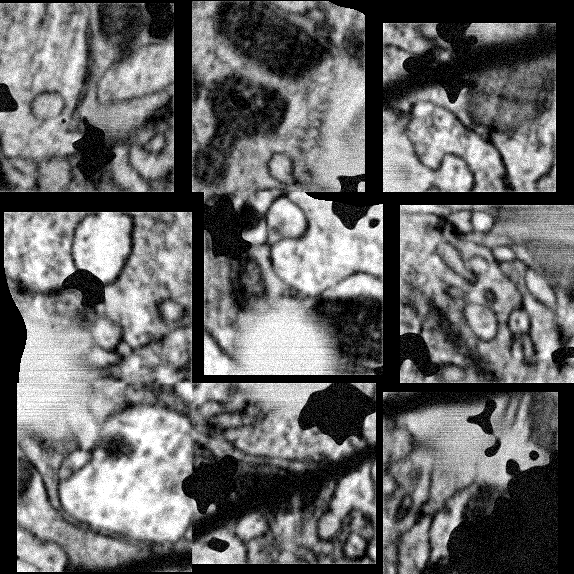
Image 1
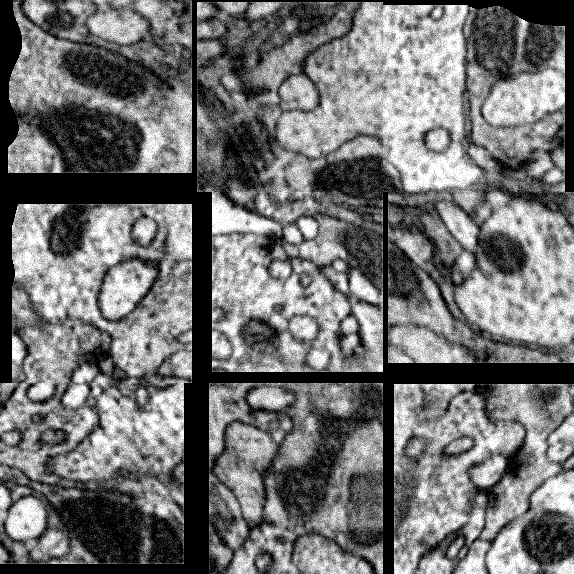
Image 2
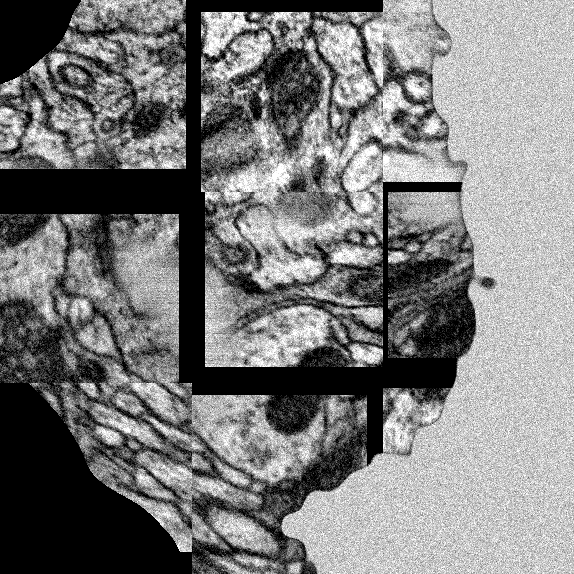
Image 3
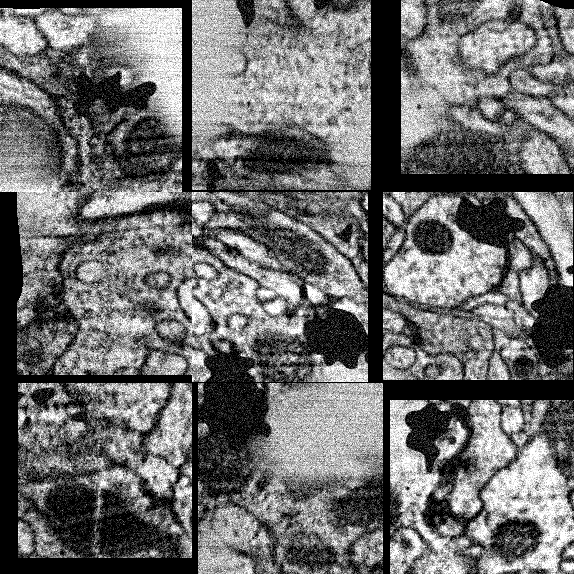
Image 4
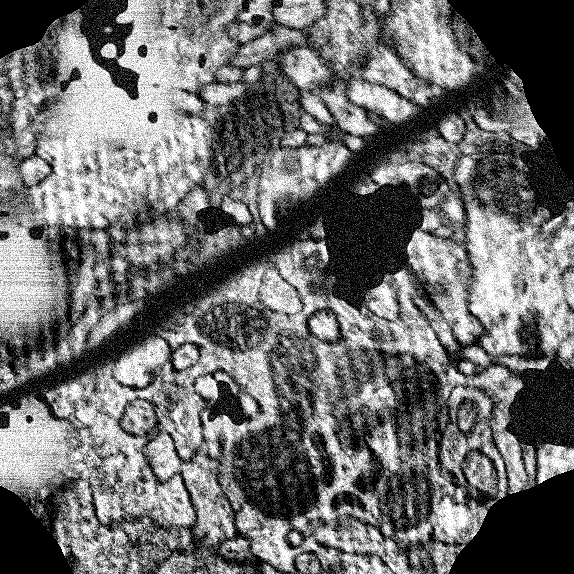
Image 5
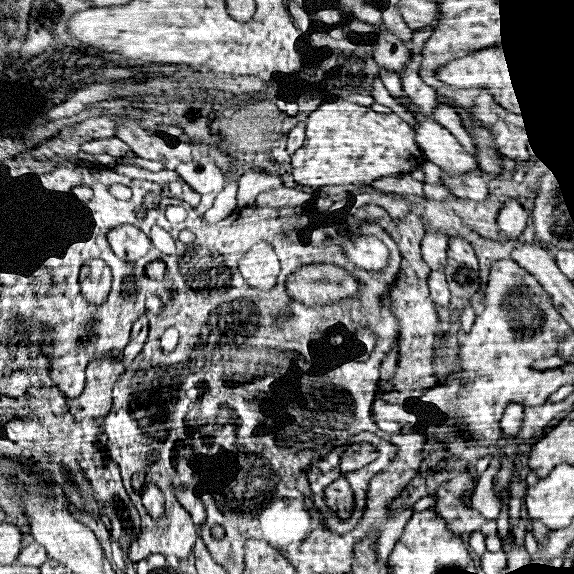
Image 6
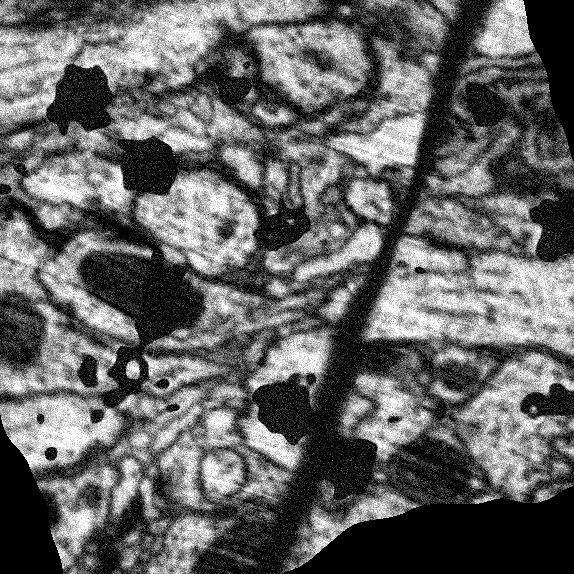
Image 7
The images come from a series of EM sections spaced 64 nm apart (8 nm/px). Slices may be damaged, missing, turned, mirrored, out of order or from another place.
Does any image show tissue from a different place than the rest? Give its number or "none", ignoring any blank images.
7

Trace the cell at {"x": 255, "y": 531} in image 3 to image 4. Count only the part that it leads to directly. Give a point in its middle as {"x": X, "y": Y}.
{"x": 540, "y": 157}

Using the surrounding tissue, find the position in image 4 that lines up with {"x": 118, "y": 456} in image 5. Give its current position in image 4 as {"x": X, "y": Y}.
{"x": 124, "y": 336}

